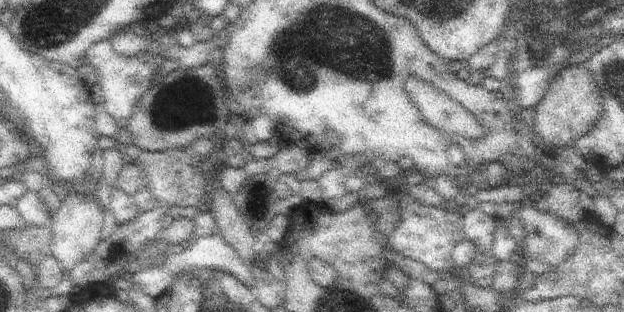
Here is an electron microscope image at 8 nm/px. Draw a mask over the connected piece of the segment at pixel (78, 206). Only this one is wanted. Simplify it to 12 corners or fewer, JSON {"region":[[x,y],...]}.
{"region":[[68,194],[52,214],[52,256],[64,274],[88,260],[104,206]]}

